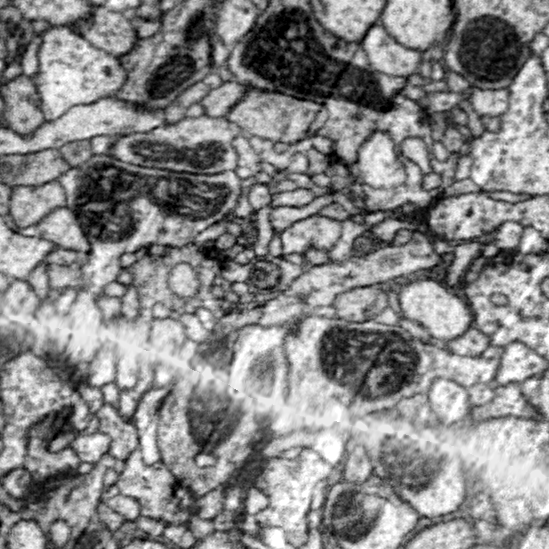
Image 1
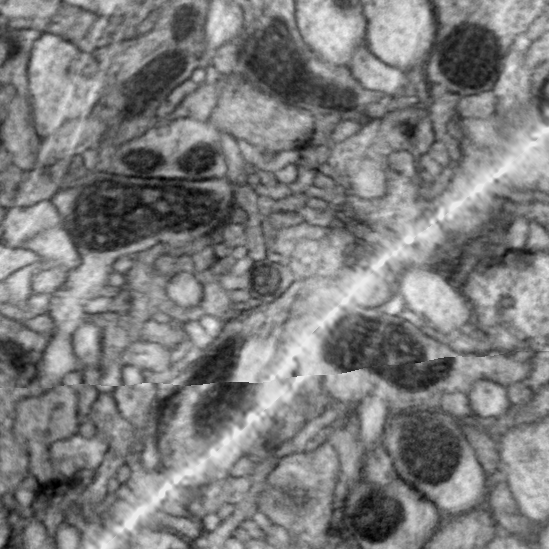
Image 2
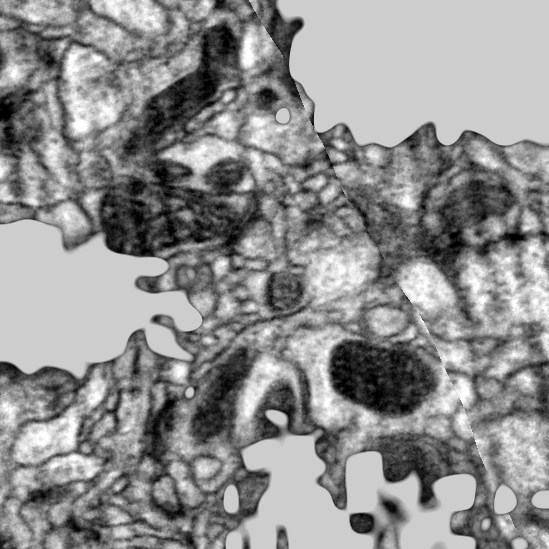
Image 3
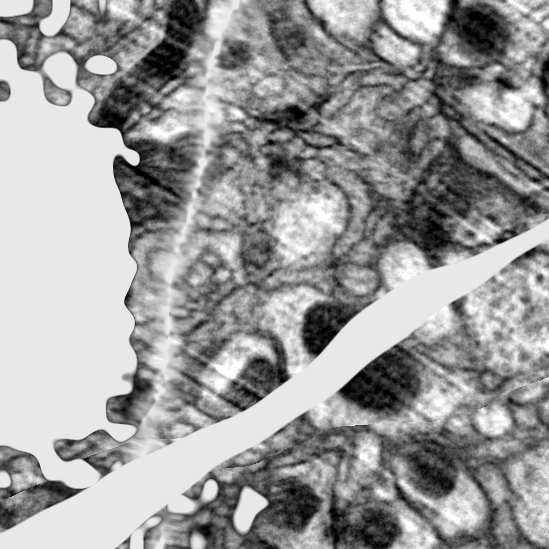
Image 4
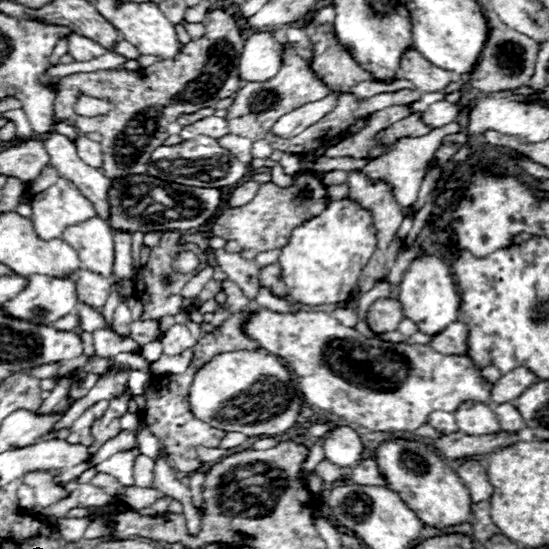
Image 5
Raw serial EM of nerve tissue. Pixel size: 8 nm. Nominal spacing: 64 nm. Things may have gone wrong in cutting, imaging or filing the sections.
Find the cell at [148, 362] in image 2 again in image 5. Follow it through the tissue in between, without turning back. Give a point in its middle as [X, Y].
[178, 338]

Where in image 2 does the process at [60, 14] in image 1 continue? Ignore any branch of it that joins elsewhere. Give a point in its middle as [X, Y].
[25, 1]

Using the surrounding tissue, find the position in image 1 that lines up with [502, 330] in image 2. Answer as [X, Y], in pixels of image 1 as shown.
[494, 328]

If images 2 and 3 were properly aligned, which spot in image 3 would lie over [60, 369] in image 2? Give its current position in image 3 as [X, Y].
[99, 394]

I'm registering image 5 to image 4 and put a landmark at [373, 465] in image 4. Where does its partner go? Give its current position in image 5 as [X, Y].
[351, 448]

